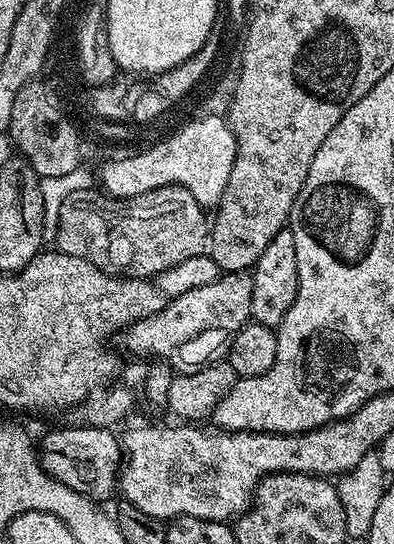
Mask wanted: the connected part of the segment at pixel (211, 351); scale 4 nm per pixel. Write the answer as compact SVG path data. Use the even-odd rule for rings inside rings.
M248 271L221 274L202 289L190 289L182 297L167 300L158 313L131 323L122 332L124 347L143 361L163 361L174 369L195 369L223 356L232 336L251 320L252 277Z

